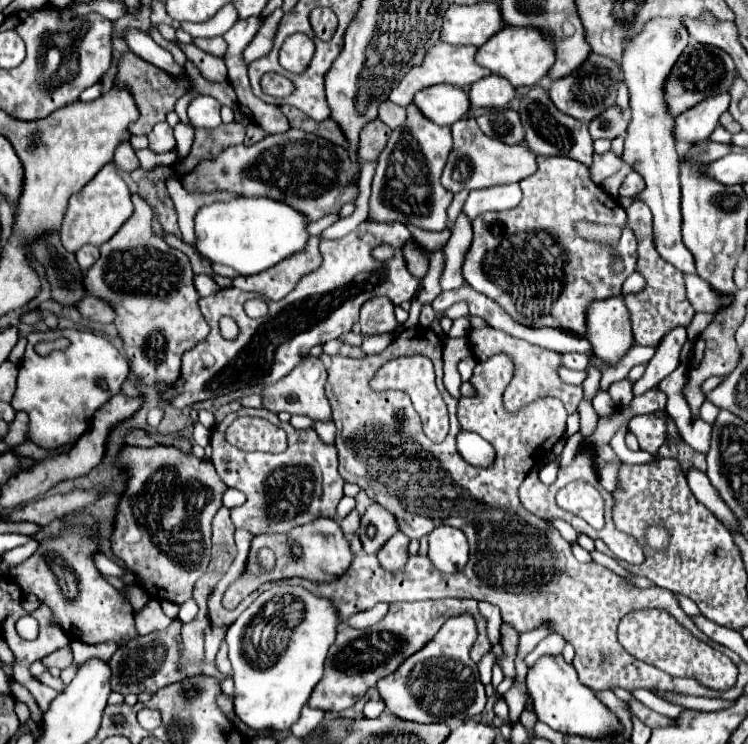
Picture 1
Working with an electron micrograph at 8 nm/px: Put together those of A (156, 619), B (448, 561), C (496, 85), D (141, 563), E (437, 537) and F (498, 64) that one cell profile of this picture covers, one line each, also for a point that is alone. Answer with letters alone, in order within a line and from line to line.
A
B E
C
D
F

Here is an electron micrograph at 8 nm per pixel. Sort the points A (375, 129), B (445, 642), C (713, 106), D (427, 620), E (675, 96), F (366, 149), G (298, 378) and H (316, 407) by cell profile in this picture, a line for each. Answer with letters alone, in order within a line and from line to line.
A F
B
C
D
E
G H

